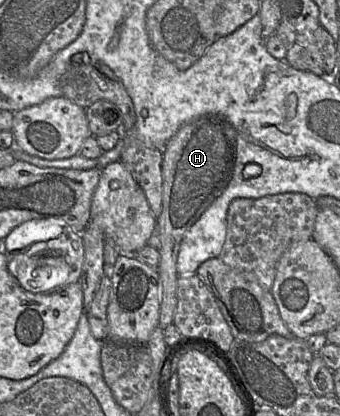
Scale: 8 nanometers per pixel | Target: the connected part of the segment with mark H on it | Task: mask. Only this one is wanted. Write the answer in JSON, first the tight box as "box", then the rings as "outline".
{"box":[157,114,237,329],"outline":[[[208,114],[184,124],[168,141],[165,147],[162,162],[162,212],[157,218],[158,235],[160,238],[158,272],[162,284],[159,327],[162,329],[173,323],[178,304],[178,282],[180,275],[177,269],[177,259],[181,242],[185,233],[227,189],[233,177],[233,169],[235,167],[236,143],[237,132],[233,125],[221,115]]]}

